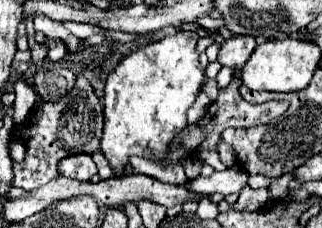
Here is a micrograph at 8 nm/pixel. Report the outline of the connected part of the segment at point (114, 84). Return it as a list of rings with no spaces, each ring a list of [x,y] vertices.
[[[172,32],[140,46],[108,74],[100,150],[116,170],[116,176],[124,174],[124,164],[128,164],[130,156],[144,156],[146,148],[152,148],[160,160],[172,138],[186,128],[186,112],[206,82],[206,70],[198,62],[198,38],[196,32]]]

